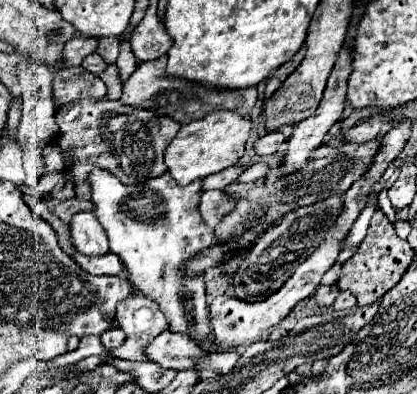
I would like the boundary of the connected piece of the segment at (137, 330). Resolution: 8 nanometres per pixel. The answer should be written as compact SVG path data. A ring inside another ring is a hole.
M141 293L119 303L117 321L123 325L123 331L129 339L121 347L109 349L107 355L127 361L145 361L143 345L147 345L153 337L167 329L167 319L163 317L163 313L151 299Z

